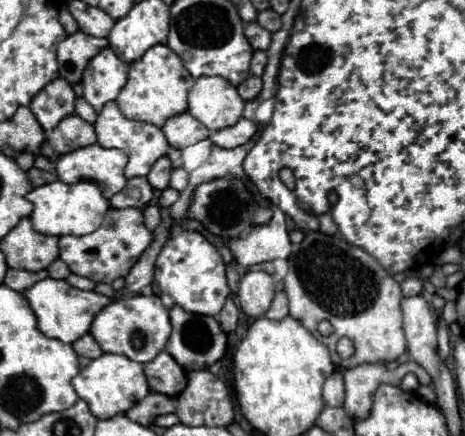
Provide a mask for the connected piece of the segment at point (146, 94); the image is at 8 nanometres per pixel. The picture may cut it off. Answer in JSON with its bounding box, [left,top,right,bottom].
[117,44,195,128]

